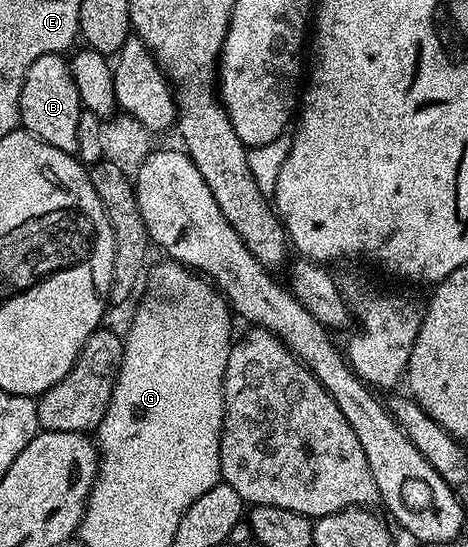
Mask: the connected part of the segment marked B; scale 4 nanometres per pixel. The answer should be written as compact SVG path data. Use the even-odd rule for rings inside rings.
M53 52L44 54L44 58L36 58L32 66L28 66L28 74L24 78L24 86L20 90L21 127L36 138L48 142L48 146L56 146L56 150L76 153L76 125L80 123L80 114L84 111L82 99L76 90L76 82L72 82L70 65L65 55Z

